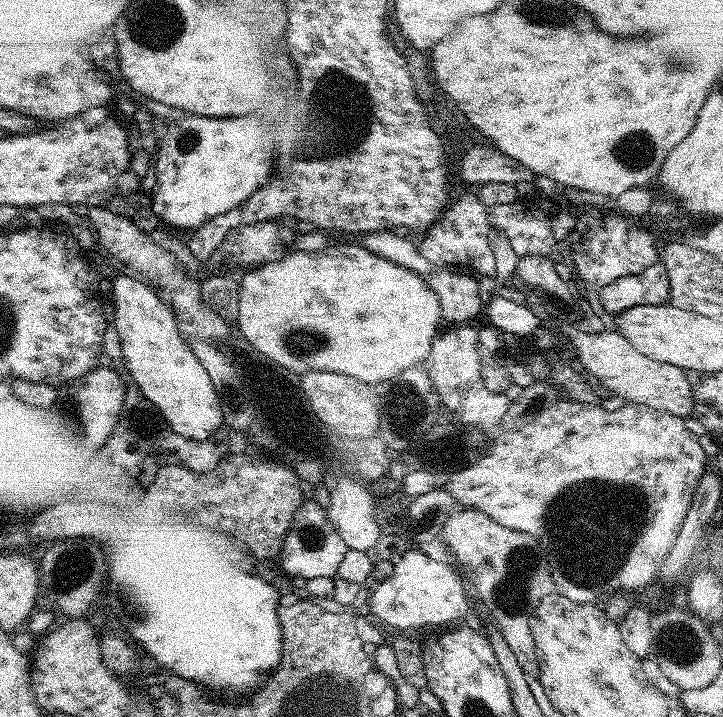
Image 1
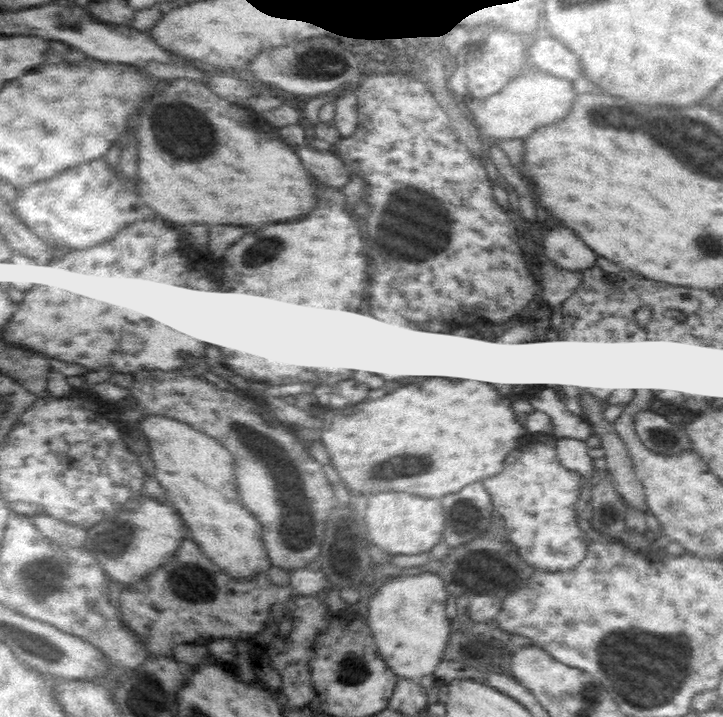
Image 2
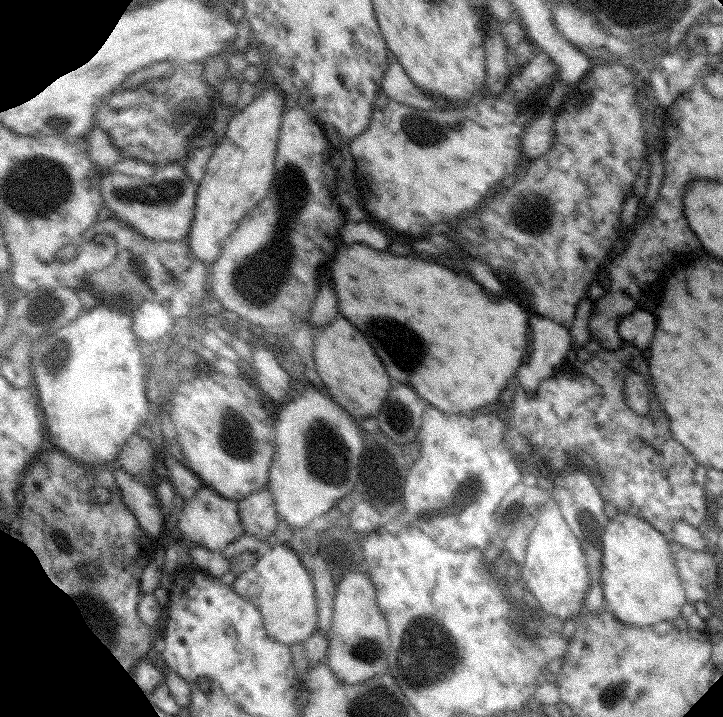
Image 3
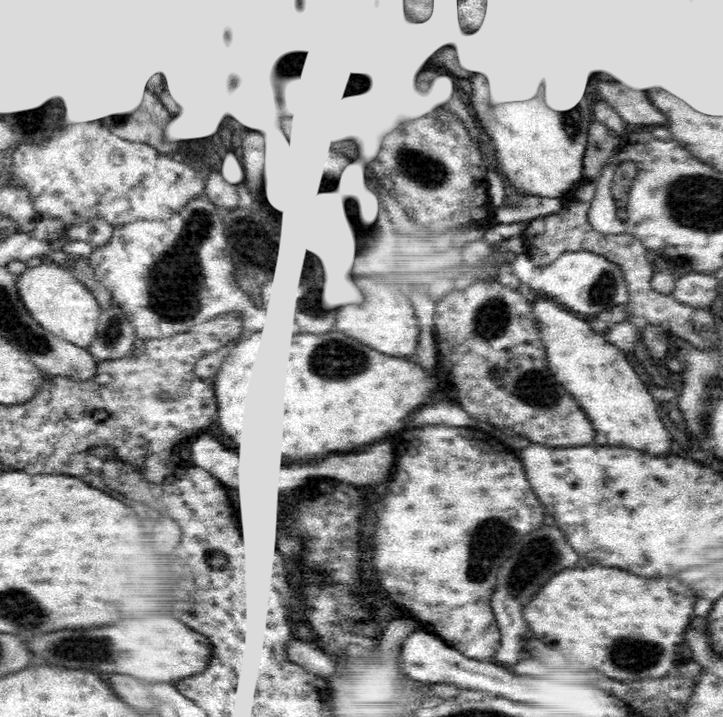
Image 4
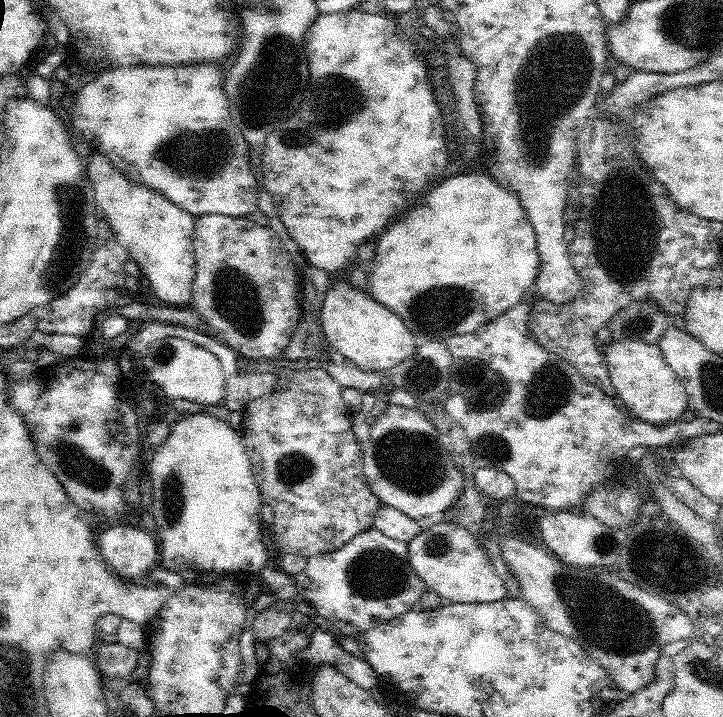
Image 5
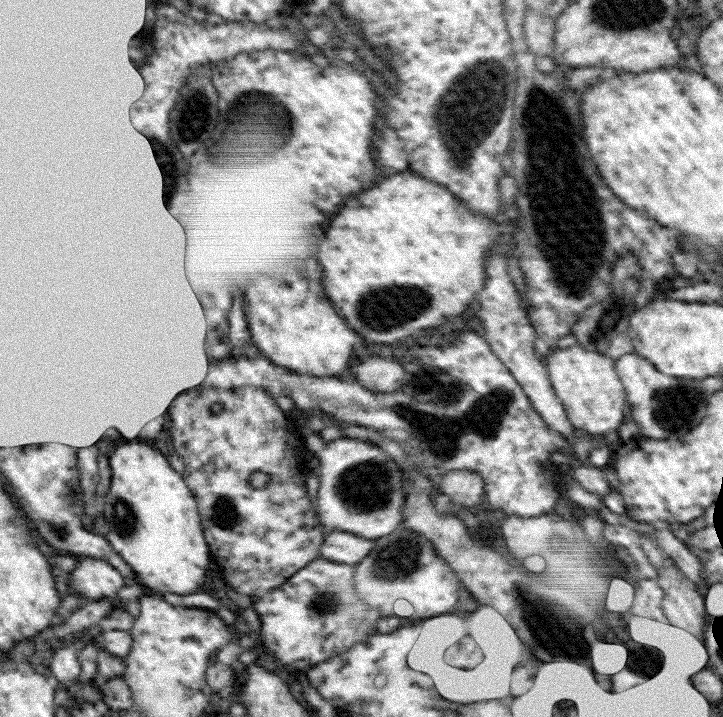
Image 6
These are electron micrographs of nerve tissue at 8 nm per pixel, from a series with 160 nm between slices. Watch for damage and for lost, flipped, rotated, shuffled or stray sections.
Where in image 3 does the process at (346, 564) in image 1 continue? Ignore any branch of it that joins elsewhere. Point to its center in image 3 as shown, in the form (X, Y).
(259, 518)

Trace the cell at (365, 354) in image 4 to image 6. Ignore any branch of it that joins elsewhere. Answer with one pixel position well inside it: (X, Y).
(403, 255)

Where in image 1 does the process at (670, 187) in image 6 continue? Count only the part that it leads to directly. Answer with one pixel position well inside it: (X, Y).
(530, 75)

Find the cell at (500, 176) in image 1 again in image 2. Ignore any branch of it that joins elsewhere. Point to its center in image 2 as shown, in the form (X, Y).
(562, 247)

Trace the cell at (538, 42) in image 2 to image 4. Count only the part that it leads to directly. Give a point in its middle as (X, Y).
(135, 692)

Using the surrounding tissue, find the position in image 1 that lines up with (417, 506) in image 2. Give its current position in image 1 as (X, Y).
(348, 377)

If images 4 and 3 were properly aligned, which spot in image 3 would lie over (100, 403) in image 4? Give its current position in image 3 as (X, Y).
(596, 461)

